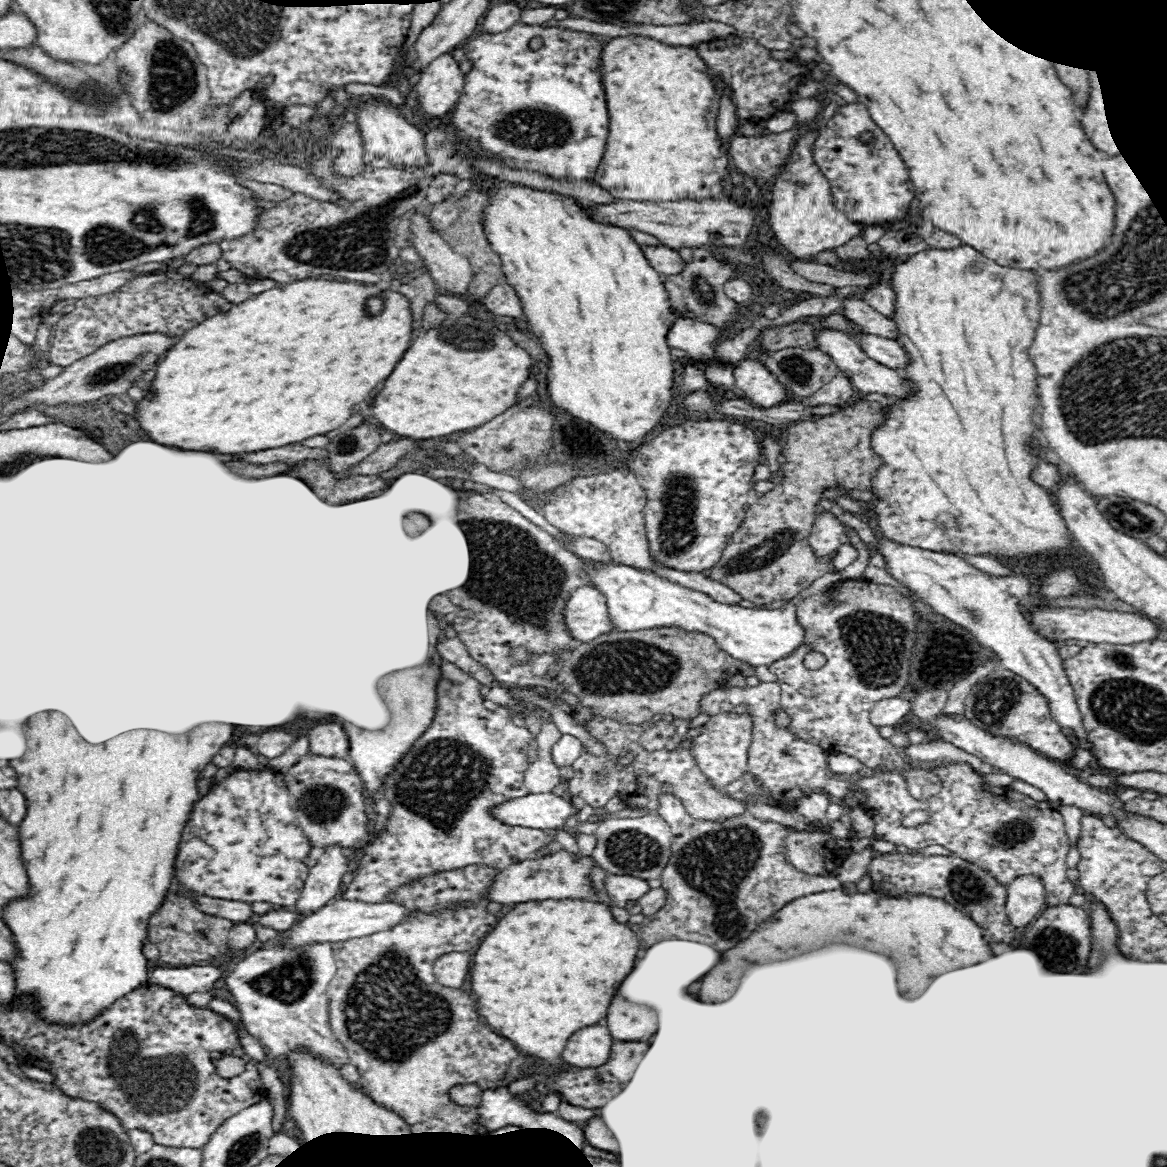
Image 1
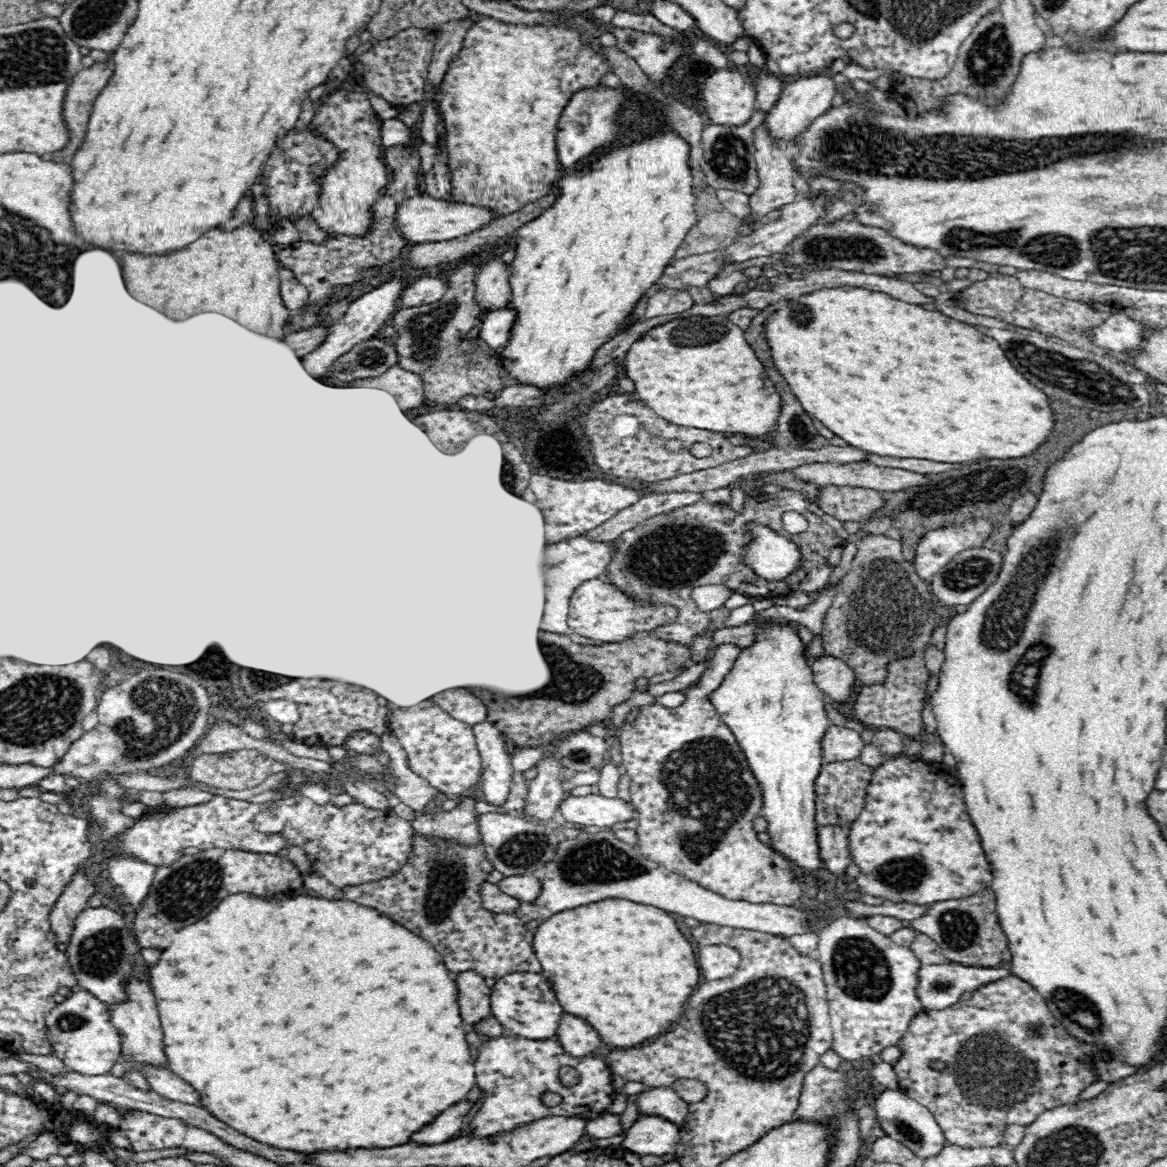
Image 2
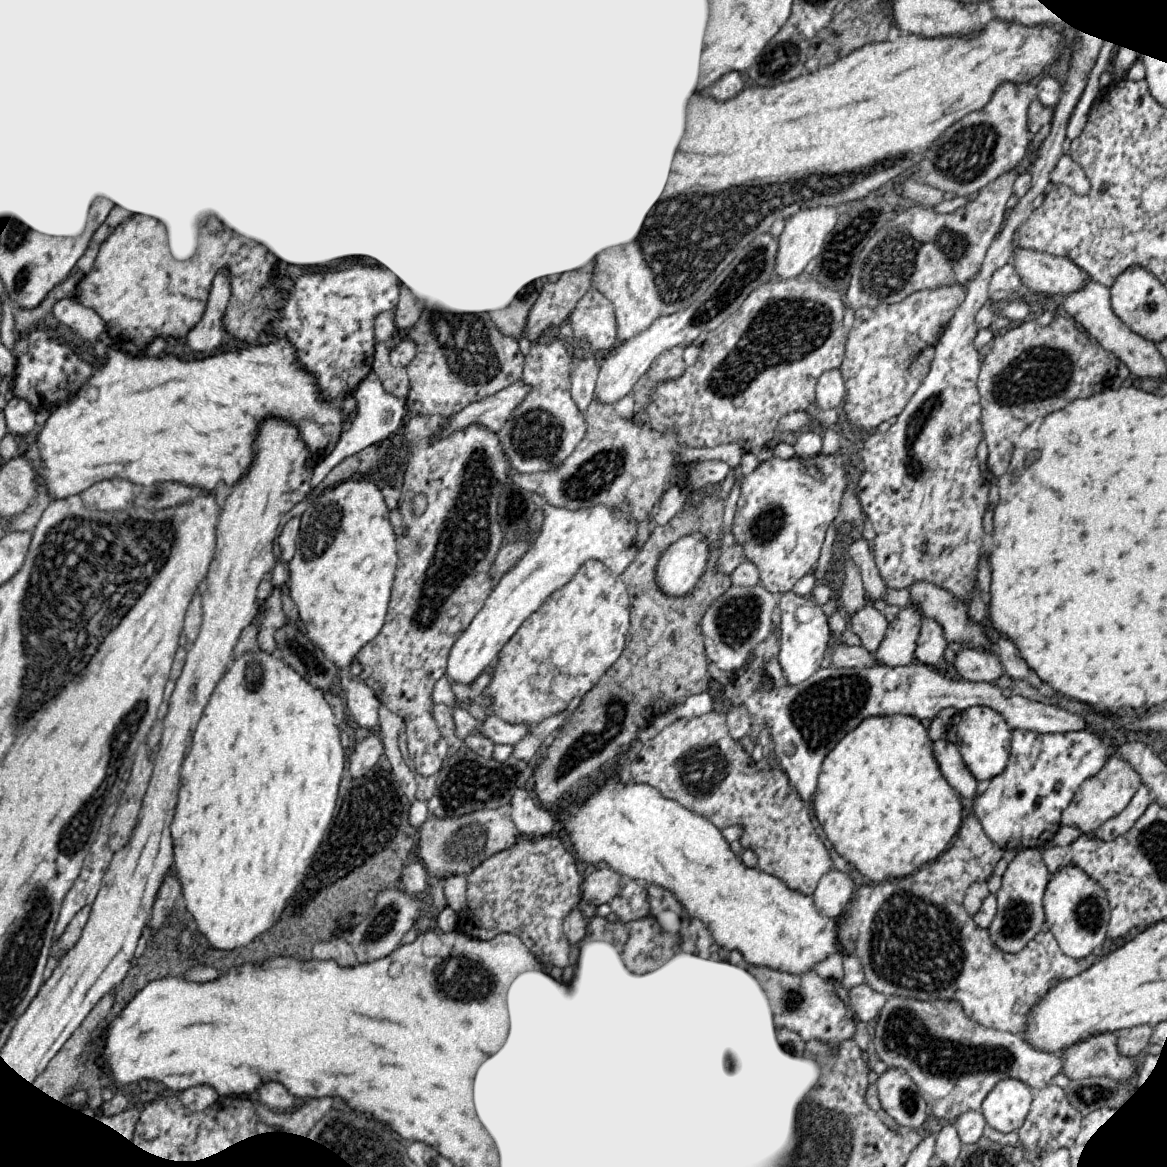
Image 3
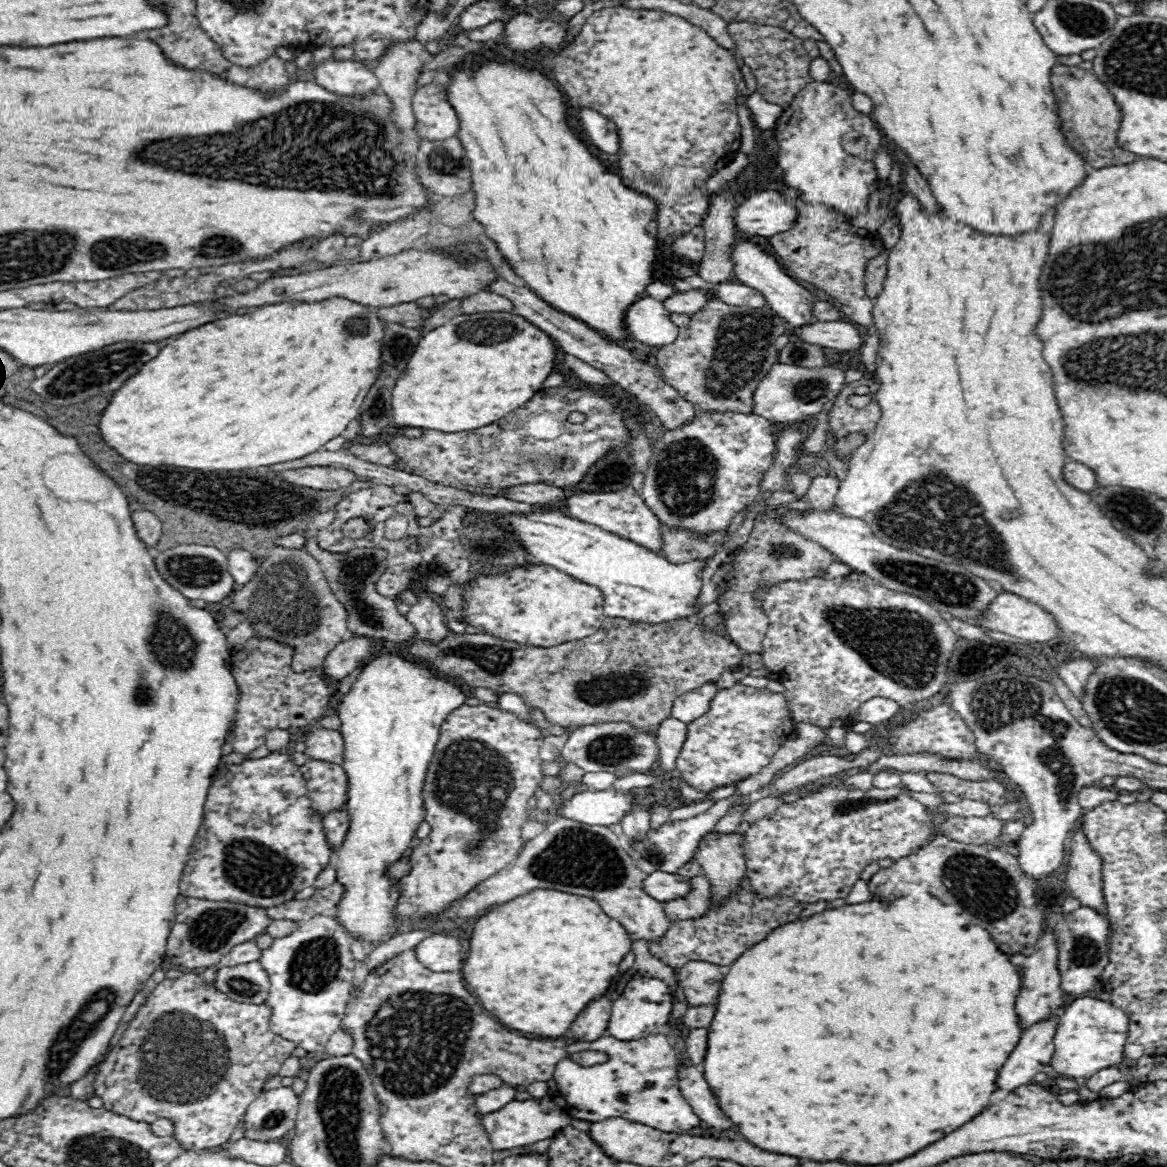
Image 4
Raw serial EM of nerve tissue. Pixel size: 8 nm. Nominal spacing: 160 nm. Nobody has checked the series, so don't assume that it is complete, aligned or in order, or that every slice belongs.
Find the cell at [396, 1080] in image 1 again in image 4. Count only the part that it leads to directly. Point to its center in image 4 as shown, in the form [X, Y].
[422, 1037]

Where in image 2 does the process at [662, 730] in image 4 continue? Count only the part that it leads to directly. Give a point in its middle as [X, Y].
[496, 782]

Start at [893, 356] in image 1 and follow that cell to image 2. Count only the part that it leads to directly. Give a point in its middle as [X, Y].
[299, 344]

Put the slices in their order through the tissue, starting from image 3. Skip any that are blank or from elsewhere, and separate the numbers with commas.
3, 4, 2, 1

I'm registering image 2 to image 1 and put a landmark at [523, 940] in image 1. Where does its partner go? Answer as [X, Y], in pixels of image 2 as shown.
[643, 940]

